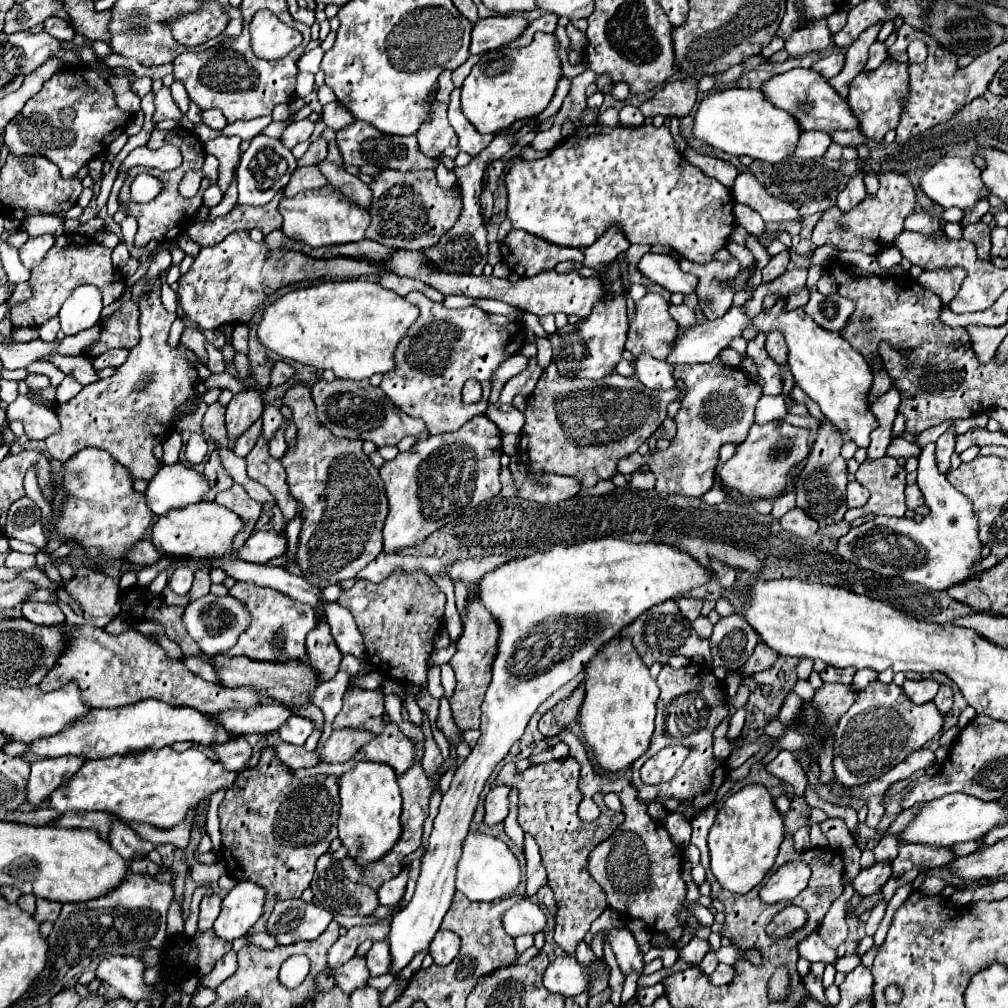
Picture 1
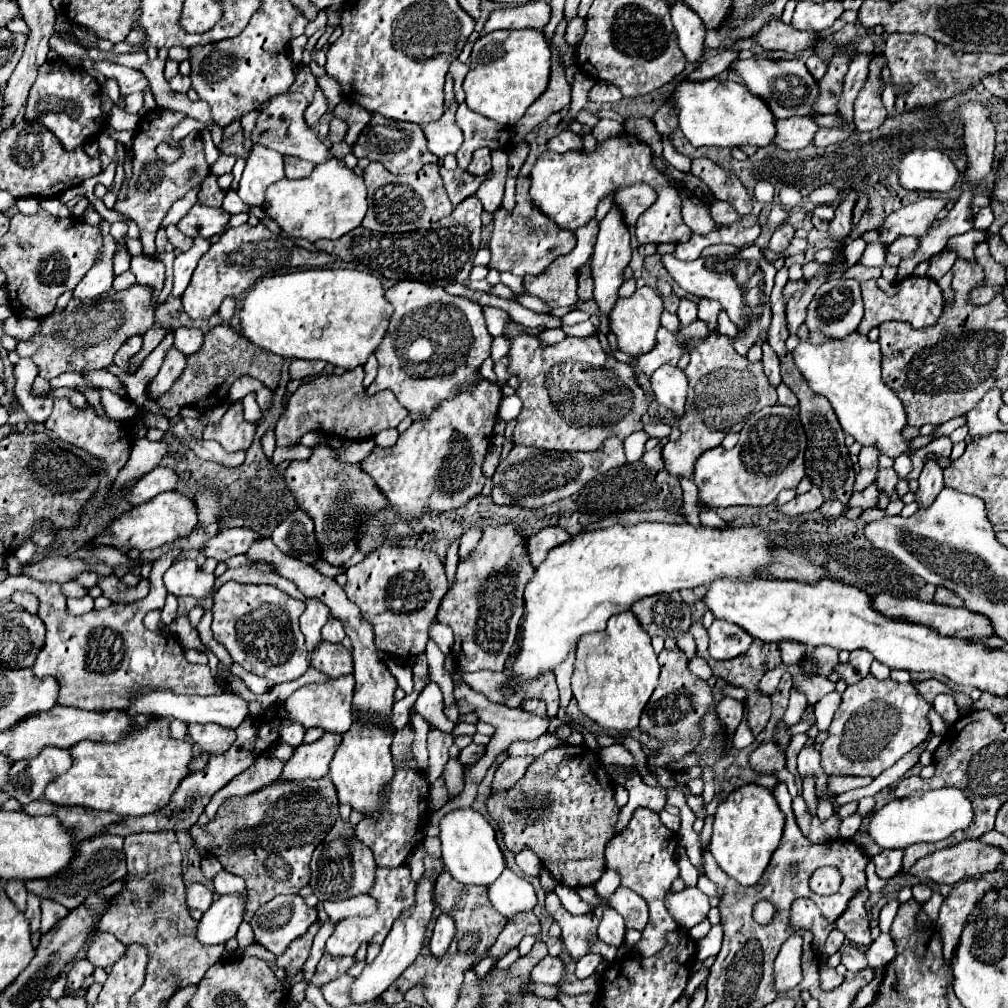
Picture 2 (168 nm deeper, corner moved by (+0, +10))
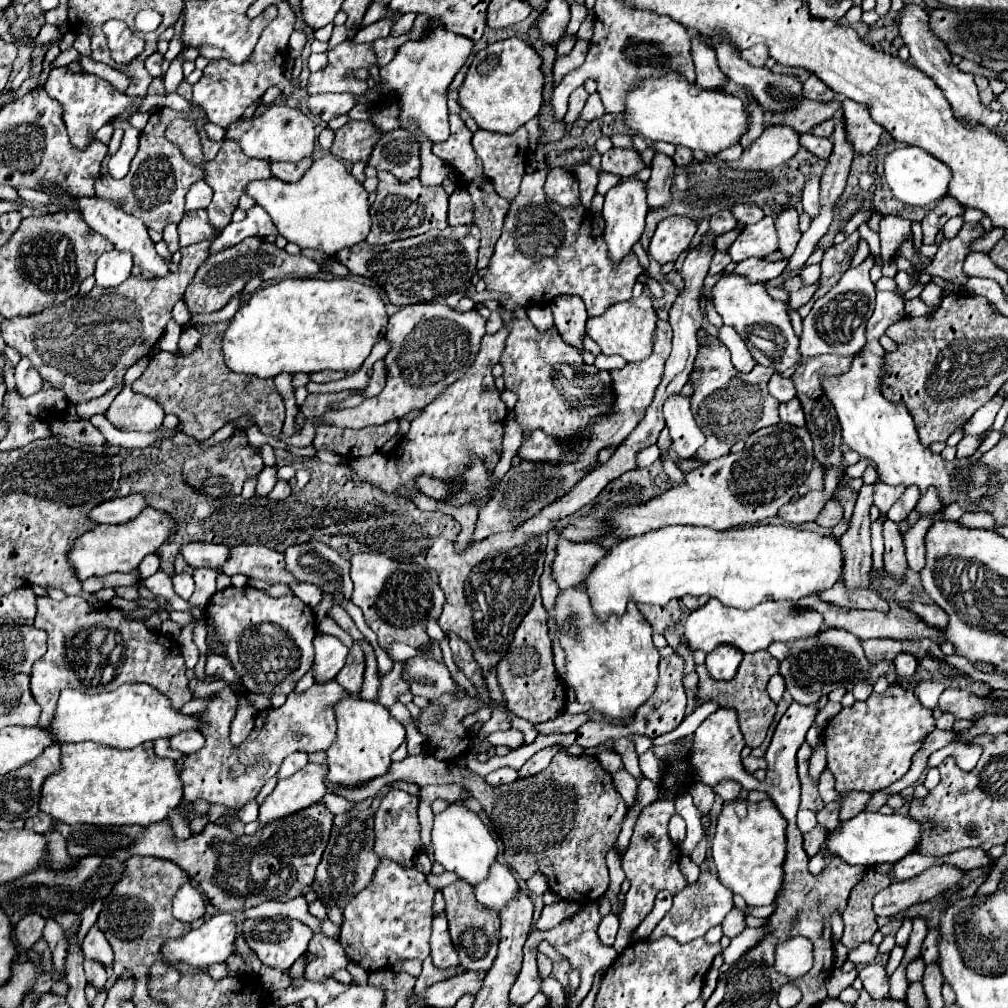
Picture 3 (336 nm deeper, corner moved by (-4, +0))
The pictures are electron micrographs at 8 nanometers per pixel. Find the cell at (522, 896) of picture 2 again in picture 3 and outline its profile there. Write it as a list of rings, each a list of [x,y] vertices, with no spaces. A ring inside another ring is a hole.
[[[494,862],[490,868],[490,878],[474,886],[476,900],[494,912],[502,912],[512,900],[516,900],[520,886],[510,872],[510,868]]]

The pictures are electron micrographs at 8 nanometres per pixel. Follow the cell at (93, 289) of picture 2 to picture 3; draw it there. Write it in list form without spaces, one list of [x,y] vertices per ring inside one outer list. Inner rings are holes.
[[[116,252],[114,254],[102,254],[96,262],[96,286],[102,288],[110,288],[110,286],[120,286],[132,270],[132,256],[124,254],[124,252]]]

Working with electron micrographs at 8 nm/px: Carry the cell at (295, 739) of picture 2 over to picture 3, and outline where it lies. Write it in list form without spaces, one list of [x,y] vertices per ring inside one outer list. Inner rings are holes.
[[[292,752],[290,756],[286,756],[286,760],[282,762],[280,770],[278,770],[278,778],[286,778],[290,774],[294,774],[296,770],[304,768],[308,764],[308,754],[306,752]]]

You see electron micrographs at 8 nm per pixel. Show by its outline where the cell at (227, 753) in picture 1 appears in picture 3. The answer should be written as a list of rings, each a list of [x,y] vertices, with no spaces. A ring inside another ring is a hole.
[[[180,732],[170,738],[170,746],[184,754],[198,752],[204,746],[204,742],[206,742],[206,738],[200,732]]]

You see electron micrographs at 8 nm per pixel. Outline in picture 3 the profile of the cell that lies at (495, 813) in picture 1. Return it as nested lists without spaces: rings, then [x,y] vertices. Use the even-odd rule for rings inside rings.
[[[552,746],[552,748],[544,748],[544,750],[540,750],[540,752],[536,752],[520,770],[518,770],[518,778],[524,778],[524,776],[536,776],[538,772],[542,772],[548,764],[550,764],[550,760],[552,760],[552,756],[558,752],[558,746]]]

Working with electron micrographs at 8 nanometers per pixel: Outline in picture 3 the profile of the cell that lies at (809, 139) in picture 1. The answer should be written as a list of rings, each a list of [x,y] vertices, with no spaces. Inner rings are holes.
[[[776,124],[768,126],[762,136],[744,150],[738,162],[730,162],[740,170],[772,170],[778,164],[790,160],[800,148],[800,134],[794,128]]]

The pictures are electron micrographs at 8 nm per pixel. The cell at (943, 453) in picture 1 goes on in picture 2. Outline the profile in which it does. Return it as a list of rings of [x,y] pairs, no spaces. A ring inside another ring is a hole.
[[[930,460],[926,462],[920,478],[918,478],[918,492],[916,492],[916,504],[918,504],[918,510],[922,508],[928,508],[936,496],[940,494],[940,490],[944,488],[944,482],[942,482],[942,468]]]

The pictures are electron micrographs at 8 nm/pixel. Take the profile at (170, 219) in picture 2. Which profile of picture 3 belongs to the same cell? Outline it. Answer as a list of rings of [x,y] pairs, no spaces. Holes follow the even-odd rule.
[[[200,180],[190,188],[190,192],[186,196],[186,212],[208,208],[210,200],[212,200],[212,188],[206,180]]]

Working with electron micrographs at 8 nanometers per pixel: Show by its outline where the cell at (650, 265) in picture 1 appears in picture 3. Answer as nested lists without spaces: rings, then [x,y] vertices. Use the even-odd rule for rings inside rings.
[[[724,272],[724,274],[718,278],[718,282],[712,286],[712,290],[710,290],[710,294],[708,294],[706,300],[710,300],[710,302],[714,304],[716,312],[722,316],[724,324],[732,326],[742,338],[746,338],[746,336],[752,332],[752,328],[758,326],[758,324],[770,324],[770,326],[774,326],[774,328],[782,334],[782,338],[784,338],[784,346],[782,346],[782,348],[776,348],[772,354],[766,354],[766,352],[760,352],[750,340],[746,340],[748,350],[750,350],[752,358],[754,358],[758,364],[762,364],[762,366],[772,366],[772,368],[778,370],[778,372],[784,372],[786,368],[794,366],[794,362],[796,362],[798,356],[800,356],[800,354],[798,354],[798,338],[794,336],[794,330],[792,330],[792,324],[790,324],[786,306],[784,306],[784,302],[774,300],[774,298],[766,292],[766,288],[764,288],[762,282],[756,282],[756,284],[754,284],[754,282],[750,282],[748,278],[744,278],[744,276],[740,276],[740,274]]]

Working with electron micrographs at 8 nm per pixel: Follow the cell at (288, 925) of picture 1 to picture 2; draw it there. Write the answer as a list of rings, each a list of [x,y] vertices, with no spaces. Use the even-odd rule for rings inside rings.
[[[276,896],[256,910],[250,926],[256,942],[280,956],[292,940],[306,934],[316,918],[316,908],[308,908],[300,896]]]

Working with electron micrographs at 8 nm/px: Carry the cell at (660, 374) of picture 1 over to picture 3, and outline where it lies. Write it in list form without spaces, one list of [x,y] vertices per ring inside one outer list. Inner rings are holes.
[[[670,396],[668,402],[664,402],[664,418],[666,426],[670,428],[670,438],[676,448],[676,454],[682,460],[692,458],[696,450],[704,444],[704,434],[692,416],[688,396]]]

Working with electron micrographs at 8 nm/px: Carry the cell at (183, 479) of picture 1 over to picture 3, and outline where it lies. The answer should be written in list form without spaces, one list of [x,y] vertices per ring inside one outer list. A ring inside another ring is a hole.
[[[130,494],[124,498],[112,498],[112,500],[102,502],[90,512],[90,518],[98,524],[124,524],[116,520],[126,520],[126,522],[134,520],[146,506],[148,502],[144,500],[144,496]]]

